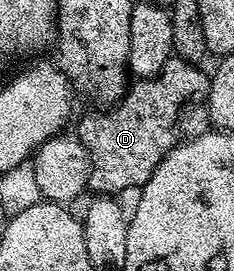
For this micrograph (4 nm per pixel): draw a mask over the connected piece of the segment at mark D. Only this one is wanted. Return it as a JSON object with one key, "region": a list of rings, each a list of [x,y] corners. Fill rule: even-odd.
{"region":[[[171,57],[169,61],[165,64],[165,68],[161,73],[155,78],[140,78],[138,80],[132,81],[127,87],[126,94],[119,99],[118,102],[114,103],[113,108],[103,108],[100,114],[87,114],[79,122],[79,132],[77,132],[77,139],[84,146],[85,152],[88,154],[88,164],[90,170],[88,172],[87,185],[91,190],[95,189],[94,193],[99,196],[119,196],[122,190],[131,190],[134,191],[136,188],[142,188],[145,183],[149,180],[149,176],[153,176],[153,172],[157,168],[157,164],[161,164],[161,160],[165,155],[168,154],[174,146],[180,141],[178,134],[178,121],[180,119],[181,112],[175,112],[179,108],[179,104],[193,96],[193,94],[207,94],[209,92],[209,84],[211,83],[208,71],[202,65],[196,64],[194,62],[186,62],[183,58]]]}

